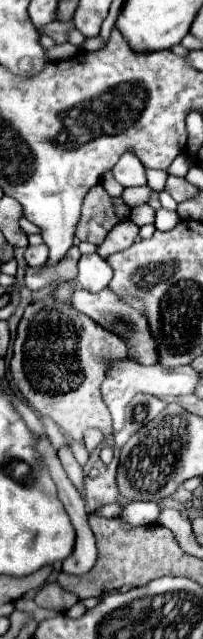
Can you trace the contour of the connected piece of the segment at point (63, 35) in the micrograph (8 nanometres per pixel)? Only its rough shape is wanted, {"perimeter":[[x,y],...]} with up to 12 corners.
{"perimeter":[[73,21],[47,25],[39,33],[53,37],[57,43],[67,41],[67,31]]}

